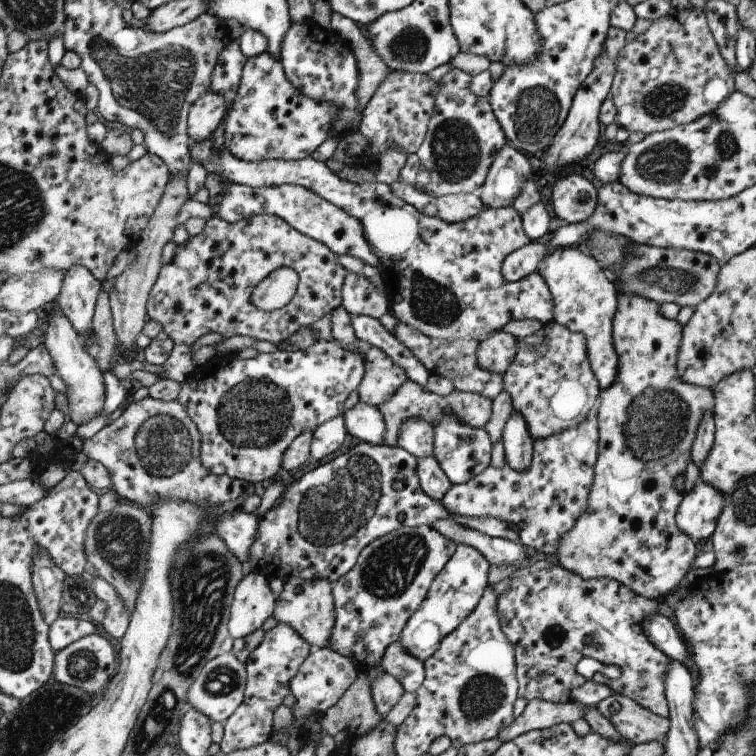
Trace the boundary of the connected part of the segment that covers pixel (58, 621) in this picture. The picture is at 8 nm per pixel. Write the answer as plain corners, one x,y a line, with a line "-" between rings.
63,616
57,617
48,626
47,636
50,646
54,652
63,650
65,646
83,638
83,636
91,636
91,634
99,634
96,631
95,623
87,619
69,618

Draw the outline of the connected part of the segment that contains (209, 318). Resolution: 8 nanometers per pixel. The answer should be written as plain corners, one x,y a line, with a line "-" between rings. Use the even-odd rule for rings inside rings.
253,215
241,218
233,224
217,216
209,217
201,234
189,237
183,244
177,244
173,260
161,264
159,274
147,296
145,310
147,316
161,324
161,328
171,339
172,349
162,364
159,378
182,382
187,371
187,361
191,346
203,334
215,332
223,339
230,336
251,336
256,340
267,340
276,344
295,334
299,328
312,325
318,318
329,314
341,305
340,290
347,271
324,244
298,233
285,220
275,215
-
289,267
298,276
296,294
287,304
271,311
262,311
251,304
251,291
261,280
275,269

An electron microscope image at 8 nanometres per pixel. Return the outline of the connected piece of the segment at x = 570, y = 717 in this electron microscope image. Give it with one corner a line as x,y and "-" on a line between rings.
533,698
533,700
527,700
521,714
513,719
509,726
500,730
495,738
504,743
530,730
544,729
559,723
571,724
583,718
585,708
587,706
571,700
566,703
553,704

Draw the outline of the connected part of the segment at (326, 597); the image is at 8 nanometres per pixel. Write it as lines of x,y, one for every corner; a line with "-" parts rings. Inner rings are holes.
317,578
317,580
287,579
279,596
276,597
272,616
278,623
287,623
309,646
323,648
328,644
329,634
333,628
334,604
331,594
332,584

